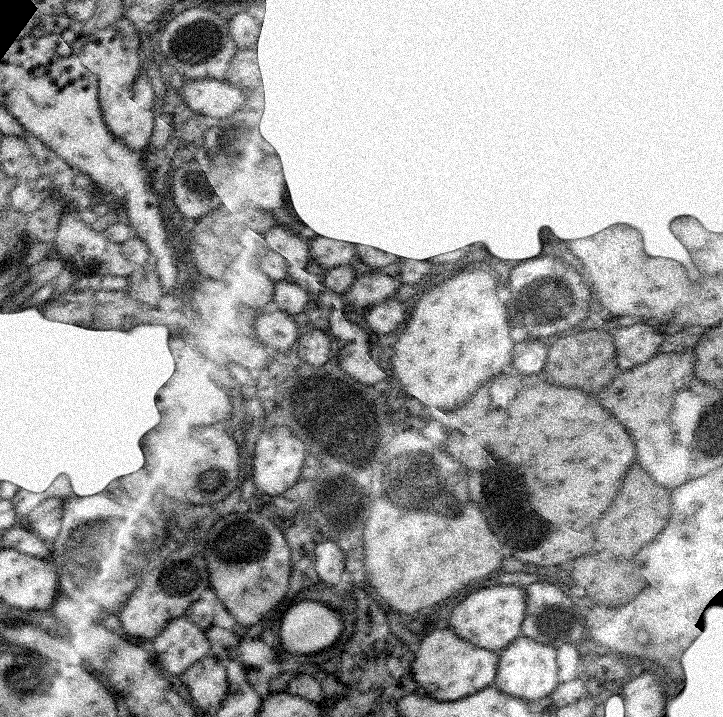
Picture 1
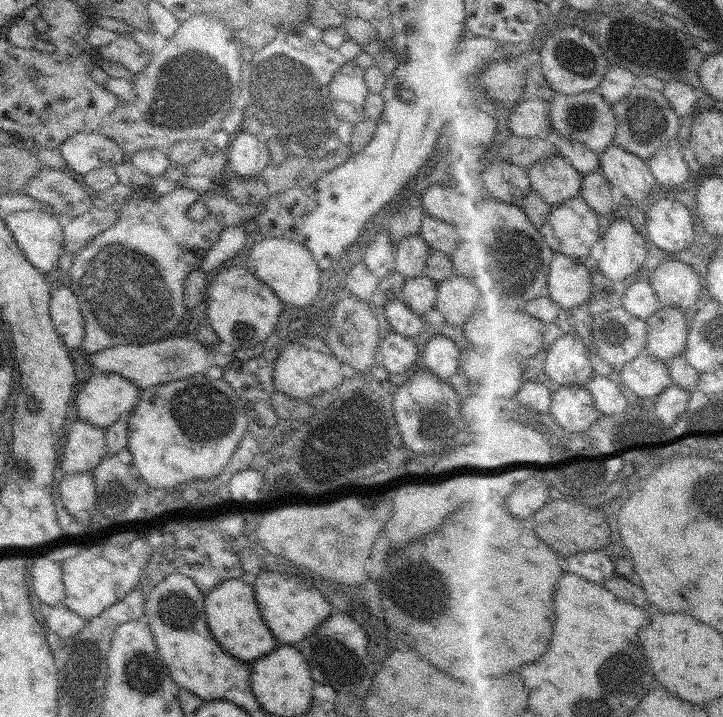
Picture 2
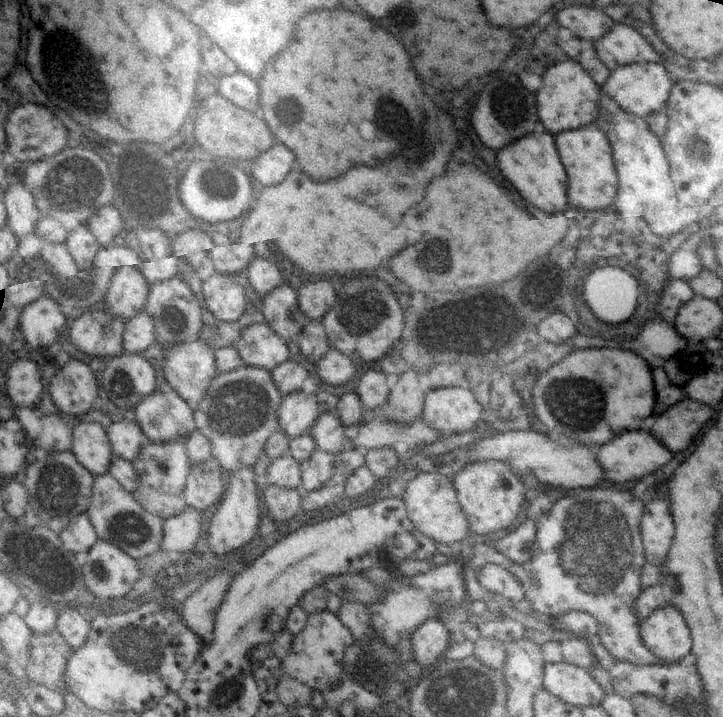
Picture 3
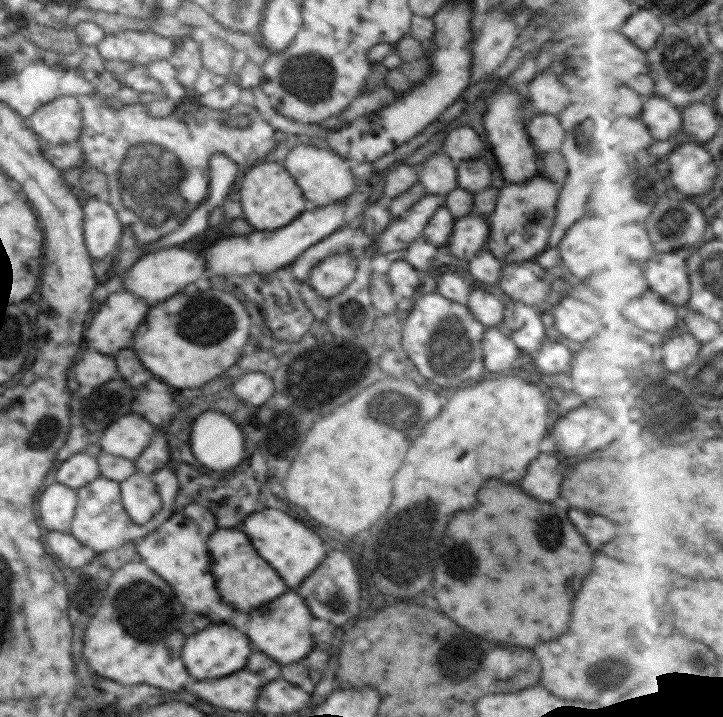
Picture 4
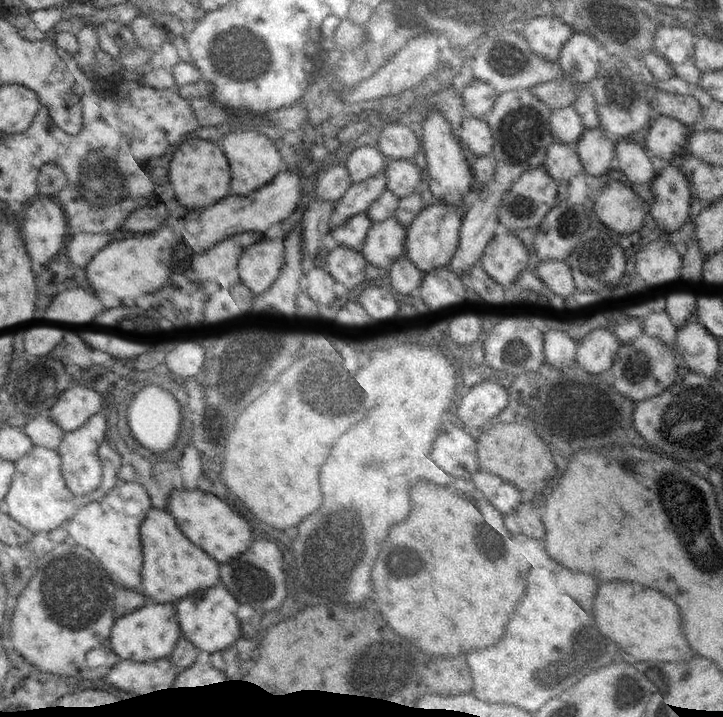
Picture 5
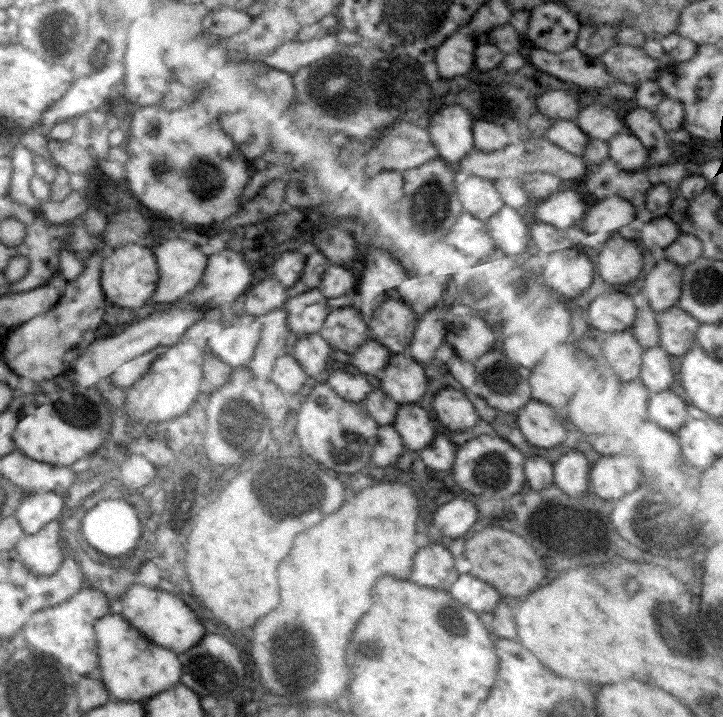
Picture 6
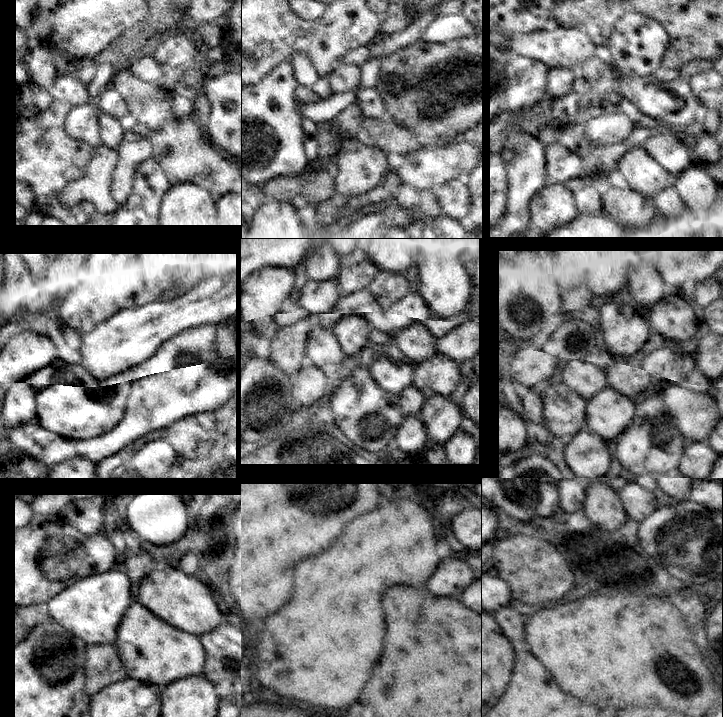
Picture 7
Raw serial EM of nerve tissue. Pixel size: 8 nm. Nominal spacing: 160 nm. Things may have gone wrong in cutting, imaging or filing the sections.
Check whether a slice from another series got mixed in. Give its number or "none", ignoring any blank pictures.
none

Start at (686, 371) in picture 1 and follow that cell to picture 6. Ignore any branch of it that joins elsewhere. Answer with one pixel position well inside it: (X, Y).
(532, 716)

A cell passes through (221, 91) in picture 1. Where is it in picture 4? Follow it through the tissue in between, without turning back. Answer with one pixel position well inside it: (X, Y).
(547, 92)

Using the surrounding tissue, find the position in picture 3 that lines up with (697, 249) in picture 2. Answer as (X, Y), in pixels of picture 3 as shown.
(52, 366)

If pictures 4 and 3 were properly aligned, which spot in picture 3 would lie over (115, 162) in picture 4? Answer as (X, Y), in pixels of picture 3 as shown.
(624, 584)

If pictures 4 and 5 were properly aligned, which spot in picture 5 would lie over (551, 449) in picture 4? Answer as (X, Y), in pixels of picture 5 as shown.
(469, 413)

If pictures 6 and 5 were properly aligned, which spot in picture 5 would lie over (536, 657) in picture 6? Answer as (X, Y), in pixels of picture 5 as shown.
(546, 558)

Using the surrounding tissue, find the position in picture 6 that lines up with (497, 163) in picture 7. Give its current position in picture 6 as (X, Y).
(426, 155)

